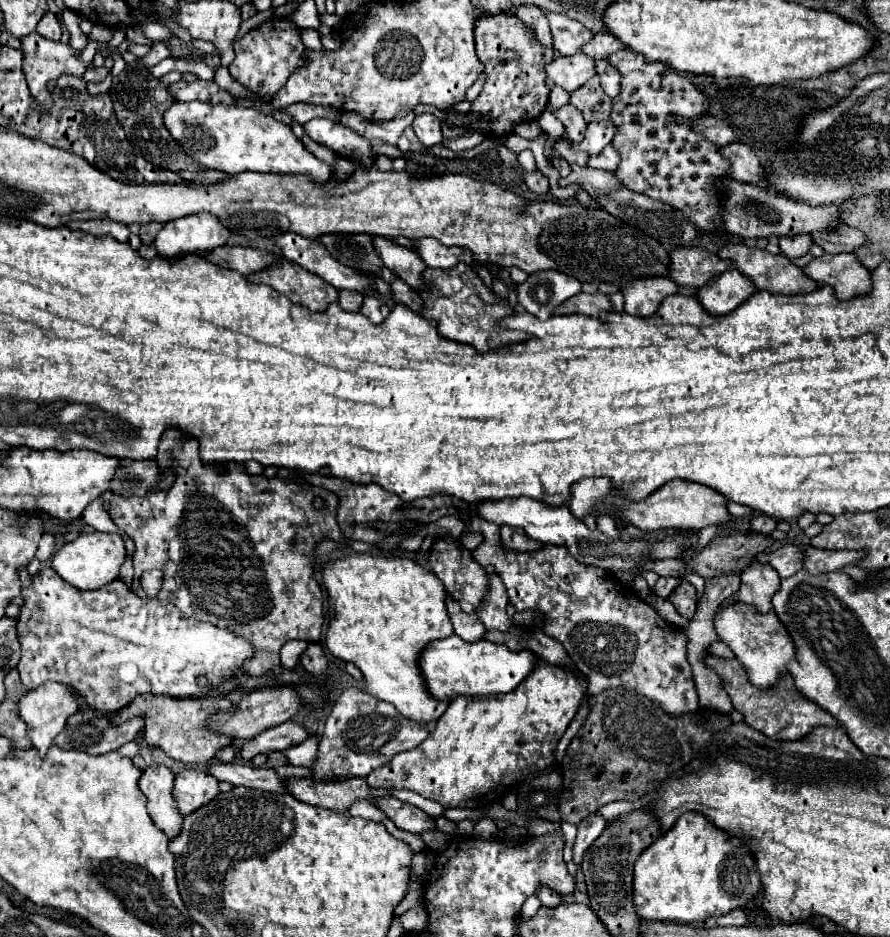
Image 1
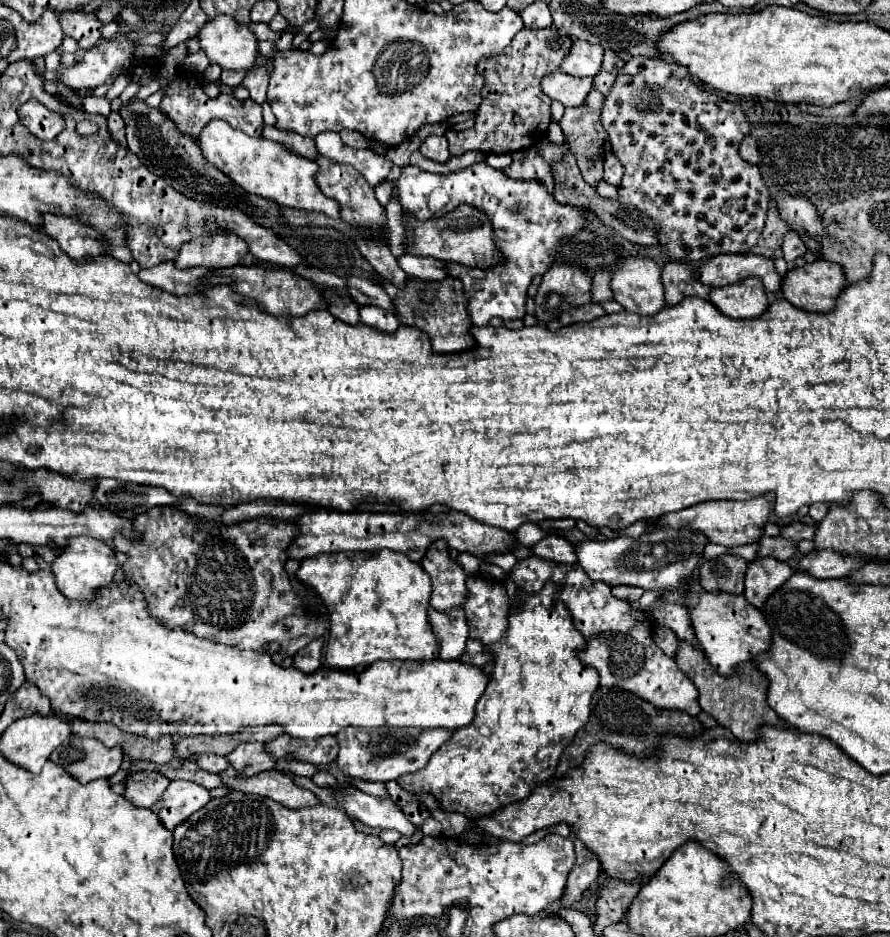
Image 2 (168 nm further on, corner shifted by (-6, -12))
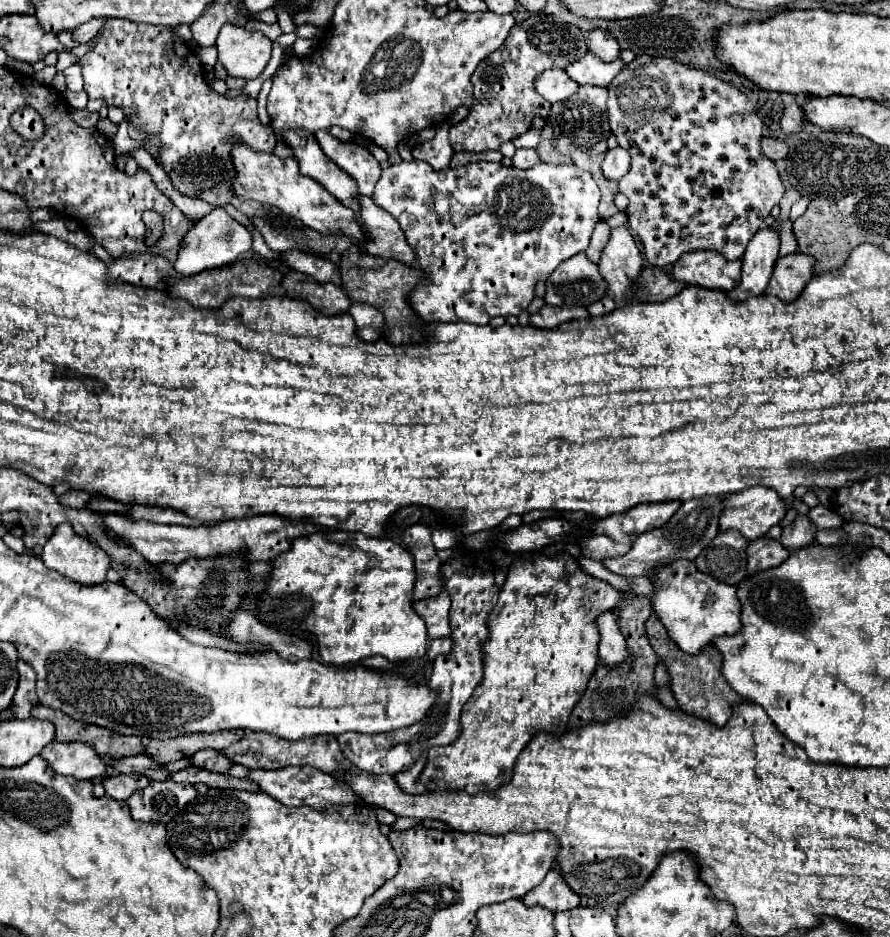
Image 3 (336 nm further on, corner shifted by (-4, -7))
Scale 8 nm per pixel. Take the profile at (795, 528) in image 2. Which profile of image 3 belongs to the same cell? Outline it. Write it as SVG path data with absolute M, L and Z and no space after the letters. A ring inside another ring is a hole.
M817 505L809 511L809 519L817 525L817 529L839 529L843 527L843 517L835 515L833 507L825 507L825 505Z

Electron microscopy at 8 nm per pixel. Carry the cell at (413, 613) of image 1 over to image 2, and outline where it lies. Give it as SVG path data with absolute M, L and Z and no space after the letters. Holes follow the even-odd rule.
M381 550L381 552L339 552L337 556L313 556L309 560L303 560L299 570L297 570L297 576L299 580L303 580L307 586L311 586L325 602L327 610L329 610L329 644L327 644L327 664L333 666L333 668L339 668L339 670L353 670L355 666L359 664L365 664L369 666L371 662L377 662L377 660L431 660L431 658L437 658L439 656L439 640L435 636L435 632L431 630L431 624L429 624L429 616L427 616L427 608L429 608L429 596L431 596L431 580L429 580L429 574L417 564L417 562L411 562L405 554L399 554L399 552L393 552L393 550Z

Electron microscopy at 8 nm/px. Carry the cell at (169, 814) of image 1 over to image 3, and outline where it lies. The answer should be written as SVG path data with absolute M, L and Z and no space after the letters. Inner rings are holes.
M111 775L111 777L105 777L101 781L101 785L105 787L107 795L117 799L117 801L125 801L129 799L135 791L139 789L145 789L149 785L149 779L145 775Z

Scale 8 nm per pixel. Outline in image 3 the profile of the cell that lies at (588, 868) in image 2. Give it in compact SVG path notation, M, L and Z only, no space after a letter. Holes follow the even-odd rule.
M549 871L547 877L543 879L543 883L539 883L539 887L535 887L531 893L527 893L523 897L523 903L535 907L545 907L551 913L557 911L569 911L573 907L579 907L579 895L575 895L567 883L563 881L563 877L559 875L559 871Z

